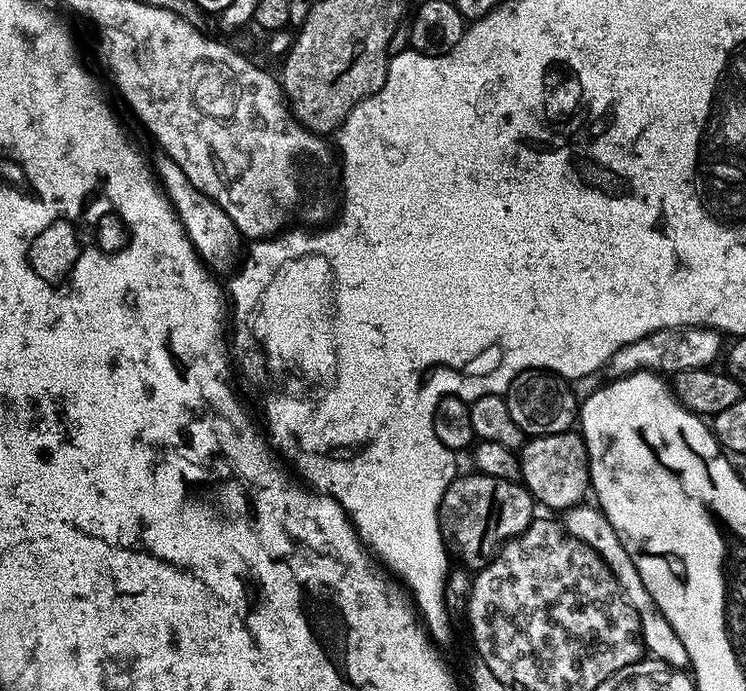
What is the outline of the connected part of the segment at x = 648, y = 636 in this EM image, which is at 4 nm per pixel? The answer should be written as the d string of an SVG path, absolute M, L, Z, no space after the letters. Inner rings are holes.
M581 502L576 507L567 509L562 516L564 527L572 536L577 536L578 539L590 545L614 573L616 580L620 583L620 588L624 591L625 598L630 602L630 606L634 606L634 610L638 614L640 633L644 639L647 655L651 659L664 661L671 668L687 669L689 667L688 655L682 646L682 638L678 638L678 634L674 634L674 626L670 626L670 622L666 622L666 618L658 610L654 598L650 598L646 586L642 586L642 578L634 566L632 556L622 546L620 536L614 530L614 526L610 526L610 522L604 517L604 513L599 507L589 504L588 502Z

